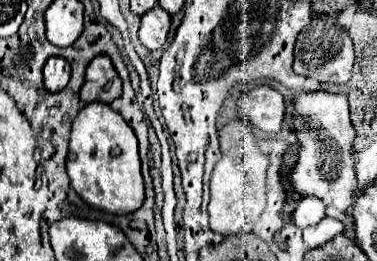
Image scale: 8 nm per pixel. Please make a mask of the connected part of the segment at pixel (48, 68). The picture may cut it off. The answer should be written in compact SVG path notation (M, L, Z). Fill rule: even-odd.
M50 58L44 66L44 86L50 92L58 92L60 88L66 88L70 80L70 64L64 58Z

